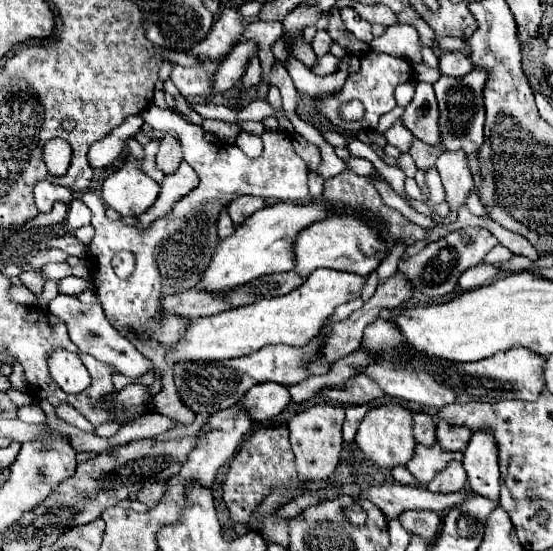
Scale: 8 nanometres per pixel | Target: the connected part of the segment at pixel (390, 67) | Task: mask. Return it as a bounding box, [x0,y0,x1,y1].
[316,53,412,133]

